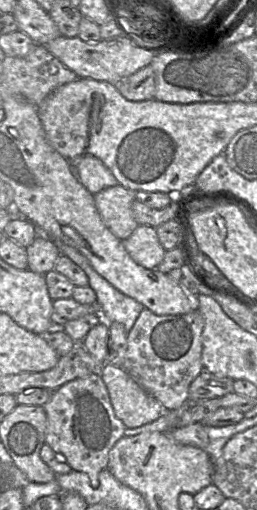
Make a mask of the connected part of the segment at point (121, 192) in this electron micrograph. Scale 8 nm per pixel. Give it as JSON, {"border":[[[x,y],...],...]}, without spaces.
{"border":[[[118,184],[103,189],[93,197],[104,225],[118,239],[127,239],[139,226],[132,213],[135,193]]]}

